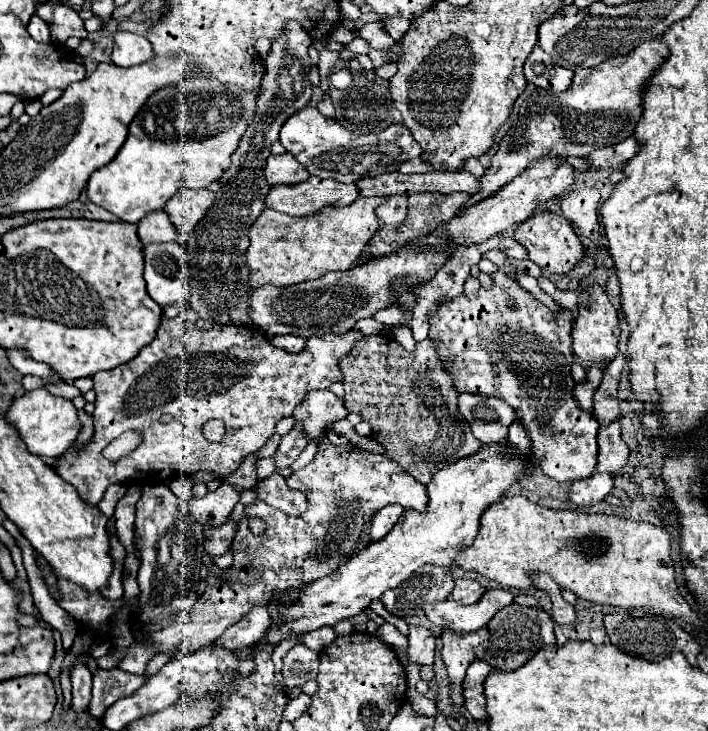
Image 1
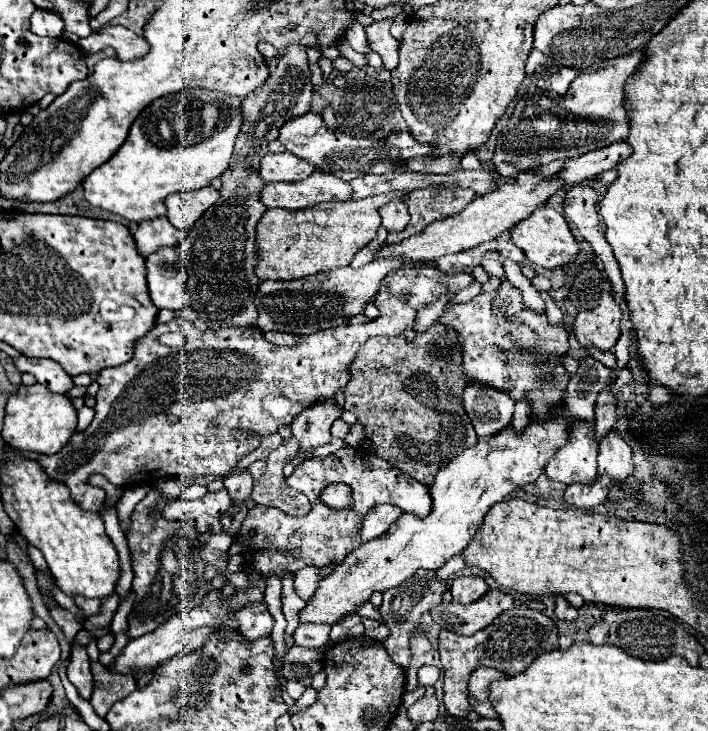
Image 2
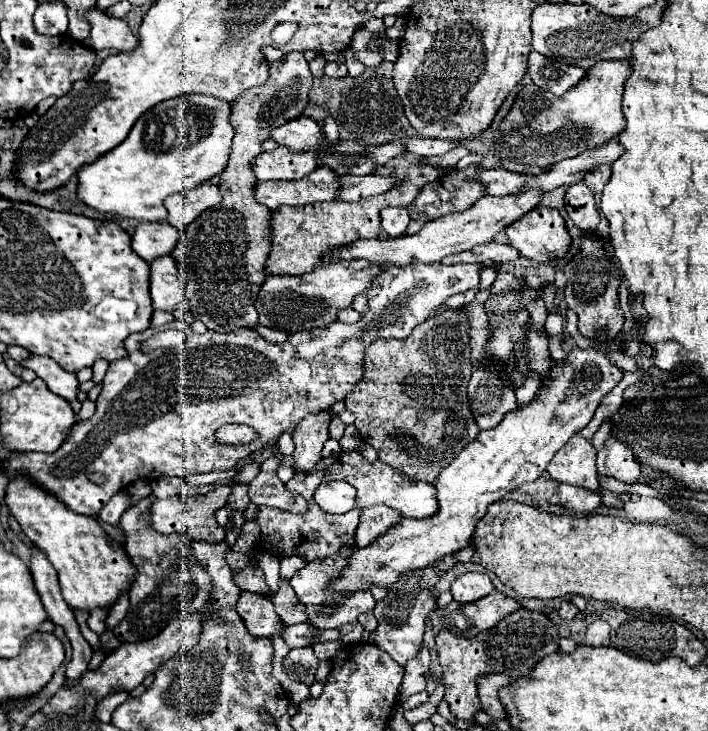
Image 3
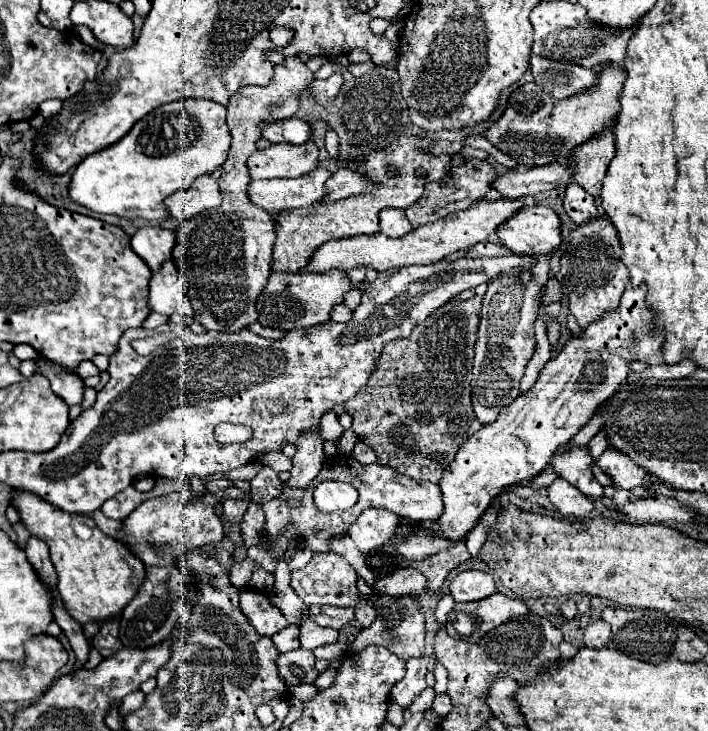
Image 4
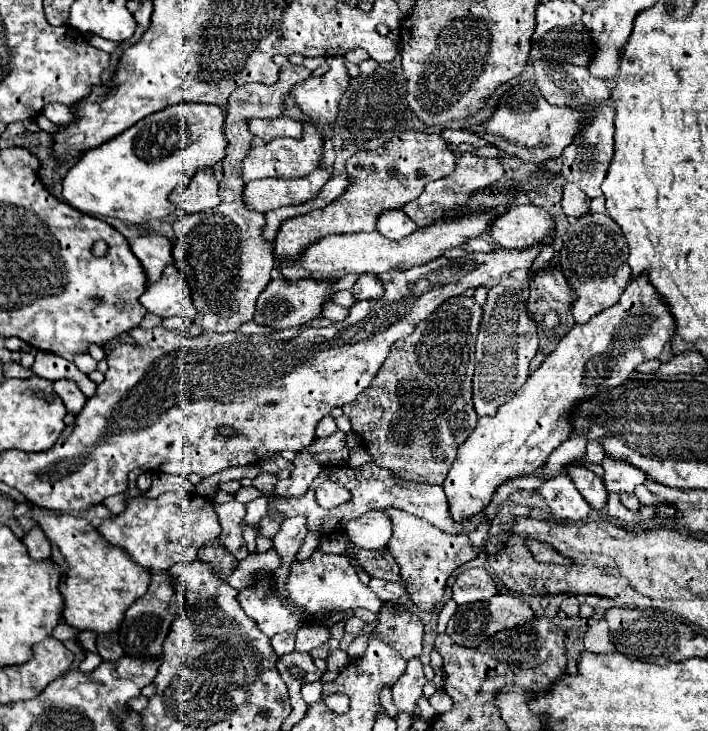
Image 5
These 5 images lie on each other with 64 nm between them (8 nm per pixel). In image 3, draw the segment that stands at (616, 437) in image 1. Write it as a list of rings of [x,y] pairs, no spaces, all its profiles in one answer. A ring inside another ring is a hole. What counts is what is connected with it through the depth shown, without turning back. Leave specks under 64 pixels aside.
[[[610,436],[604,442],[596,462],[598,462],[598,474],[612,476],[626,484],[636,484],[640,476],[640,464],[632,456],[632,450],[616,436]]]

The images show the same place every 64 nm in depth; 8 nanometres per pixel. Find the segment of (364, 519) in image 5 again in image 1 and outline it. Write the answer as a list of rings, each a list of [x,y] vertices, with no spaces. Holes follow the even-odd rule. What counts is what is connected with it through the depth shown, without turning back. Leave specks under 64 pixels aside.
[[[390,504],[390,506],[382,508],[382,510],[378,510],[374,520],[372,520],[372,536],[374,536],[374,540],[380,540],[382,536],[386,536],[394,528],[394,524],[400,518],[402,512],[404,512],[404,508],[400,508],[400,504]]]

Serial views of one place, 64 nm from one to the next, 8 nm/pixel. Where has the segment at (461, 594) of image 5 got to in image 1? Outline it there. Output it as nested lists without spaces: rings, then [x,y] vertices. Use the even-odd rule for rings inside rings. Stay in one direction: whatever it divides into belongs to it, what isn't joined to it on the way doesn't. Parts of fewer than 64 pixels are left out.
[[[458,578],[456,586],[452,590],[452,600],[460,602],[460,604],[476,604],[484,592],[486,592],[486,588],[480,582],[468,580],[468,578]]]

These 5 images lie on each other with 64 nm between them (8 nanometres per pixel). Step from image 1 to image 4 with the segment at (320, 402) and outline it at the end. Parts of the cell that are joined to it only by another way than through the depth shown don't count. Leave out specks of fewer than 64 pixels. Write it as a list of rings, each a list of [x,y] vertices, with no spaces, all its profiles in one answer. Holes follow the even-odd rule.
[[[320,426],[312,428],[308,436],[302,436],[296,442],[296,454],[292,458],[292,478],[286,482],[288,486],[308,486],[320,472],[322,462],[324,462],[324,452],[322,452],[322,436],[318,434]]]

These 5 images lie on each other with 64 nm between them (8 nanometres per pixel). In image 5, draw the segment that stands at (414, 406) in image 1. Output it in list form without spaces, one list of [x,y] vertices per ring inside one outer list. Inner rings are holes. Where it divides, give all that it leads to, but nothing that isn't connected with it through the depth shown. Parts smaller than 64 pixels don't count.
[[[454,296],[446,300],[424,324],[418,324],[410,342],[398,340],[384,364],[380,366],[372,384],[360,394],[352,404],[344,406],[344,414],[352,420],[352,430],[366,442],[366,450],[372,454],[378,466],[390,468],[398,478],[442,484],[452,460],[456,458],[456,448],[472,434],[478,424],[478,416],[472,408],[472,374],[474,374],[474,342],[478,326],[482,320],[482,308],[474,298]]]

